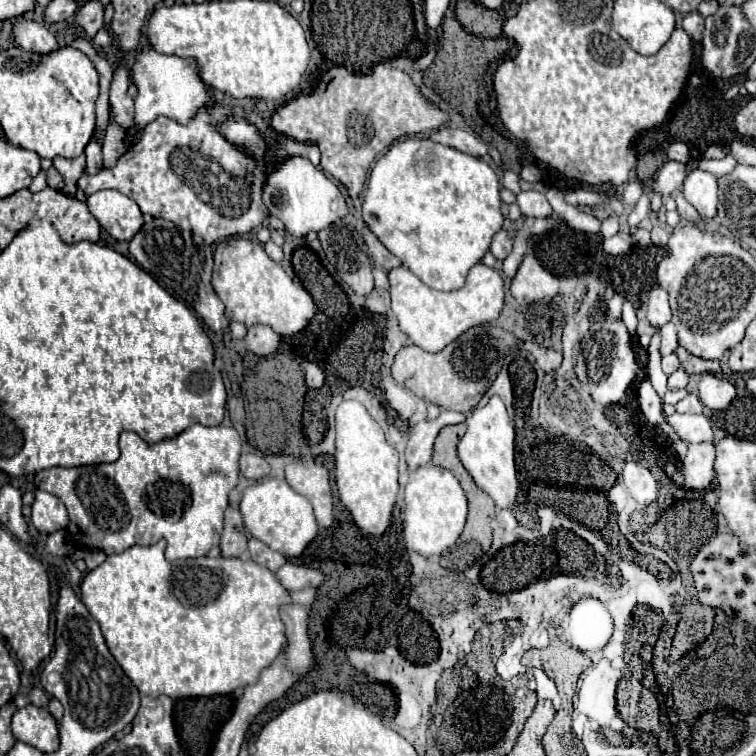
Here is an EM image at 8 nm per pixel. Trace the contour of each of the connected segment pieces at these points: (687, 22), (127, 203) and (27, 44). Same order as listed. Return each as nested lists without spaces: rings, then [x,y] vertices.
[[[697,11],[687,13],[687,15],[683,17],[683,29],[685,29],[695,41],[701,39],[701,35],[703,35],[703,27],[705,27],[705,19],[703,19]]]
[[[113,189],[97,191],[87,197],[87,207],[99,225],[119,241],[131,241],[145,223],[139,205]]]
[[[19,19],[11,27],[11,37],[17,47],[25,51],[35,51],[35,53],[51,53],[57,49],[55,35],[49,33],[49,29],[43,23],[31,21],[31,19]]]

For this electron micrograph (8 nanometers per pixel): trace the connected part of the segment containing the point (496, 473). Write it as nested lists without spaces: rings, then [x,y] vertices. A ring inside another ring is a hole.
[[[491,397],[485,407],[475,407],[467,417],[467,433],[459,447],[459,459],[475,483],[495,501],[499,509],[511,507],[517,499],[519,481],[515,471],[515,427],[499,397]]]

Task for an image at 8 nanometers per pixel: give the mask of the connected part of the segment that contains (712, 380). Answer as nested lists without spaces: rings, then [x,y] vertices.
[[[705,373],[699,381],[699,397],[711,411],[723,411],[735,399],[737,391],[727,379],[719,379],[713,373]]]

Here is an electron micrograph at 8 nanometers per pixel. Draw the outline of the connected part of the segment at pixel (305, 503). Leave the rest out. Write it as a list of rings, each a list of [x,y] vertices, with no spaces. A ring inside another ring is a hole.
[[[263,479],[249,485],[241,497],[241,513],[245,519],[247,533],[257,537],[273,551],[283,553],[285,557],[297,557],[303,549],[317,537],[317,521],[313,515],[313,507],[307,497],[299,495],[289,487],[285,479]]]

